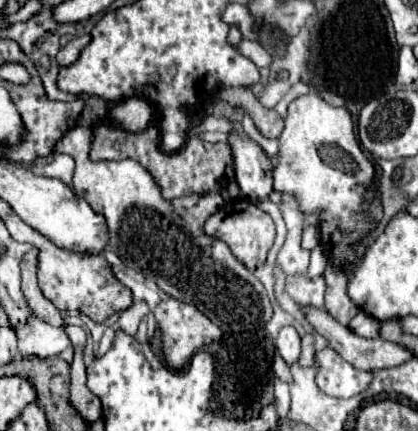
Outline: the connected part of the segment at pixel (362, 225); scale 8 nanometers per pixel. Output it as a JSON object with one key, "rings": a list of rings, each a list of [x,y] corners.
{"rings":[[[317,93],[301,95],[289,103],[285,129],[279,137],[279,167],[273,187],[281,193],[293,193],[305,213],[321,209],[321,239],[327,237],[323,243],[327,243],[327,253],[335,265],[351,263],[355,257],[353,241],[371,229],[361,213],[361,199],[373,175],[375,167],[359,147],[351,113],[345,107],[333,107]]]}

